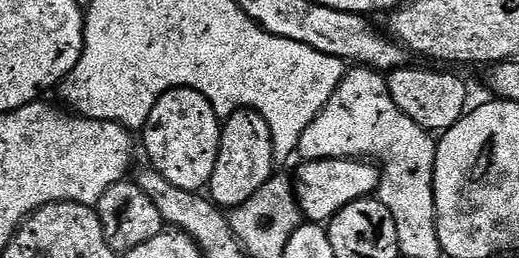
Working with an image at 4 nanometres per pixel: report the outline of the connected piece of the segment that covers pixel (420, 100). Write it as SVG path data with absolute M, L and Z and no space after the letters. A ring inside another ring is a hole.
M405 66L395 69L387 77L388 89L390 90L390 98L394 98L394 106L398 106L398 110L402 110L402 114L406 114L406 118L410 118L418 126L422 126L430 134L443 134L449 128L453 128L456 123L462 119L468 104L468 88L464 85L464 80L460 76L455 76L455 71L440 70L444 72L431 72L428 68L412 68L413 66Z

